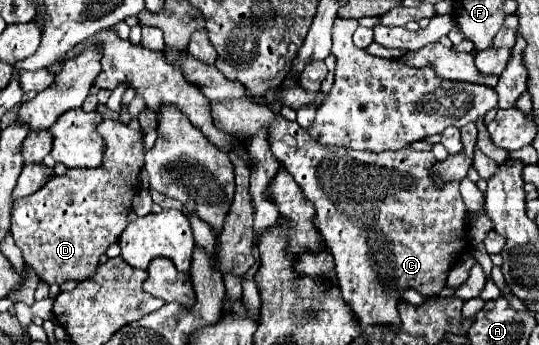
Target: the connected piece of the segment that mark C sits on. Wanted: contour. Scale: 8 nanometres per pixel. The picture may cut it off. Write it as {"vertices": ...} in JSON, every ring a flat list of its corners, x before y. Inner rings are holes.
{"vertices":[[239,98,239,100,219,100,219,102,211,102,211,114,213,114,213,122,219,130,227,132,227,134,245,134,247,138,253,138,253,132,257,132,257,128,269,128,269,144,271,144,271,152,277,160,283,162,285,170,295,178,295,182,301,186,303,194,307,200,313,202,315,210,317,210,317,216,315,216,315,226,319,228,321,236,325,238,327,242,327,248,331,250,333,258,335,258,335,270,337,270,337,280,339,280,339,288,341,288,341,294,343,294,343,300,351,306,351,310,355,312,361,328,367,328,369,324,397,324,397,304,399,304,399,298,401,298,401,292,405,288,415,288,419,294,423,296,437,296,443,288,445,288,445,282,447,282,447,276,449,276,449,270,453,268,453,264,459,262,459,258,463,254,469,252,471,248,471,242,469,242,469,222,465,220,467,218,467,208,463,204,463,198,459,194,459,182,457,180,451,180,451,182,445,182,445,184,437,184,437,180,431,176,431,166,437,164,433,152,417,152,417,150,411,150,411,148,405,148,405,152,379,152,379,154,373,154,373,152,353,152,353,150,347,150,347,148,327,148,327,146,321,146,317,140,313,140,305,128,301,128,297,122,291,122,283,116,277,116,273,112,269,112,267,106,261,106,261,104,253,104,249,98]]}

